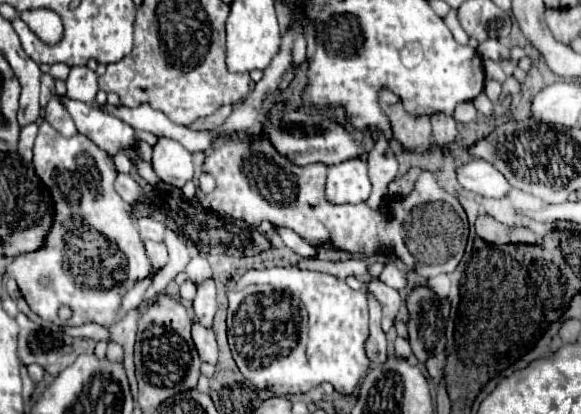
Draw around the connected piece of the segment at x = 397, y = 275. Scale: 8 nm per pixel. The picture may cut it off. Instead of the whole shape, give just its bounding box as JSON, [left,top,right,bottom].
[379,254,407,290]

